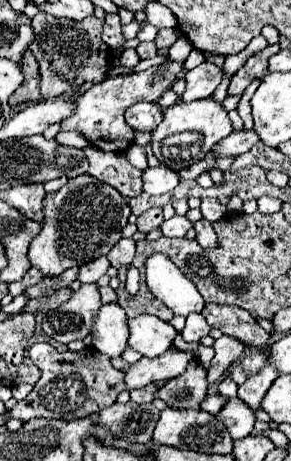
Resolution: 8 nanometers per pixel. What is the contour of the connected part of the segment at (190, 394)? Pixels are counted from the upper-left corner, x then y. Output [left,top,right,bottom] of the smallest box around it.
[156,361,208,411]

